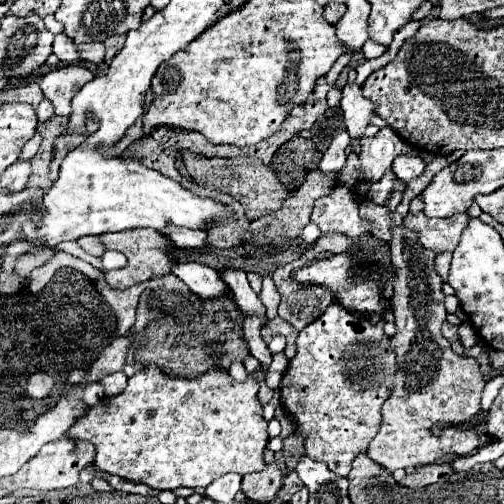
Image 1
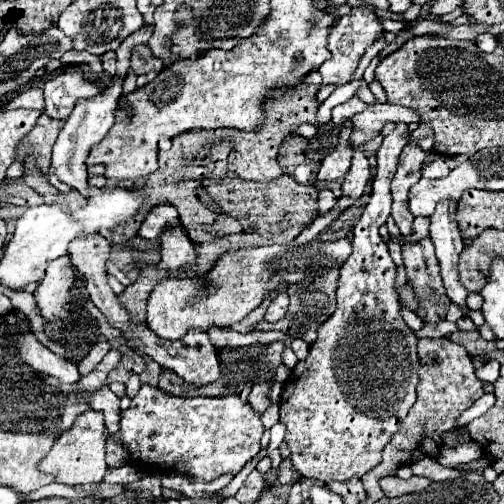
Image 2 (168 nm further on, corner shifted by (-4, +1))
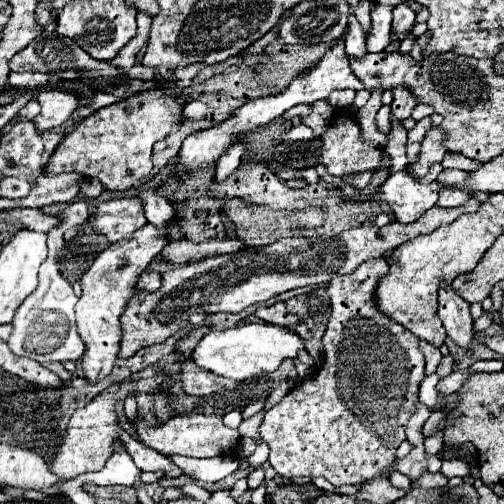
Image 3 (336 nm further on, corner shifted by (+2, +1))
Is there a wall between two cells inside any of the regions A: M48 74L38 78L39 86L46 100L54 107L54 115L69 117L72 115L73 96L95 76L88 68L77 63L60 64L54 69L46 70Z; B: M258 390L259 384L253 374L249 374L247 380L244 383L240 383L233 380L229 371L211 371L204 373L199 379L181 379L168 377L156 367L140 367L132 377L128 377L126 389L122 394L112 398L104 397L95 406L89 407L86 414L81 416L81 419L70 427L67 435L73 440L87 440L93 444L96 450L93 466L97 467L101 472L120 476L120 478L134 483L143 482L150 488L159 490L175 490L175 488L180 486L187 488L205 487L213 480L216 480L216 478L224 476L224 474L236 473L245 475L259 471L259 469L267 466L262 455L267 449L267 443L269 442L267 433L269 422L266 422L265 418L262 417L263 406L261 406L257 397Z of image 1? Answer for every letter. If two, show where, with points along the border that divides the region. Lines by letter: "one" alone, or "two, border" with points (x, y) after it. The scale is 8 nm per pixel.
A: one
B: one

